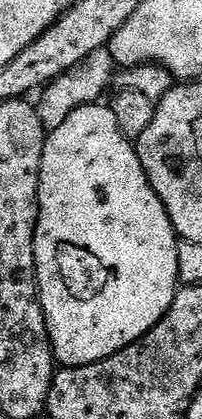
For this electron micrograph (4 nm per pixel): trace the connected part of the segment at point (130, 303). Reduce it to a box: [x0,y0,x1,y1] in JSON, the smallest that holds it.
[34,103,180,369]

